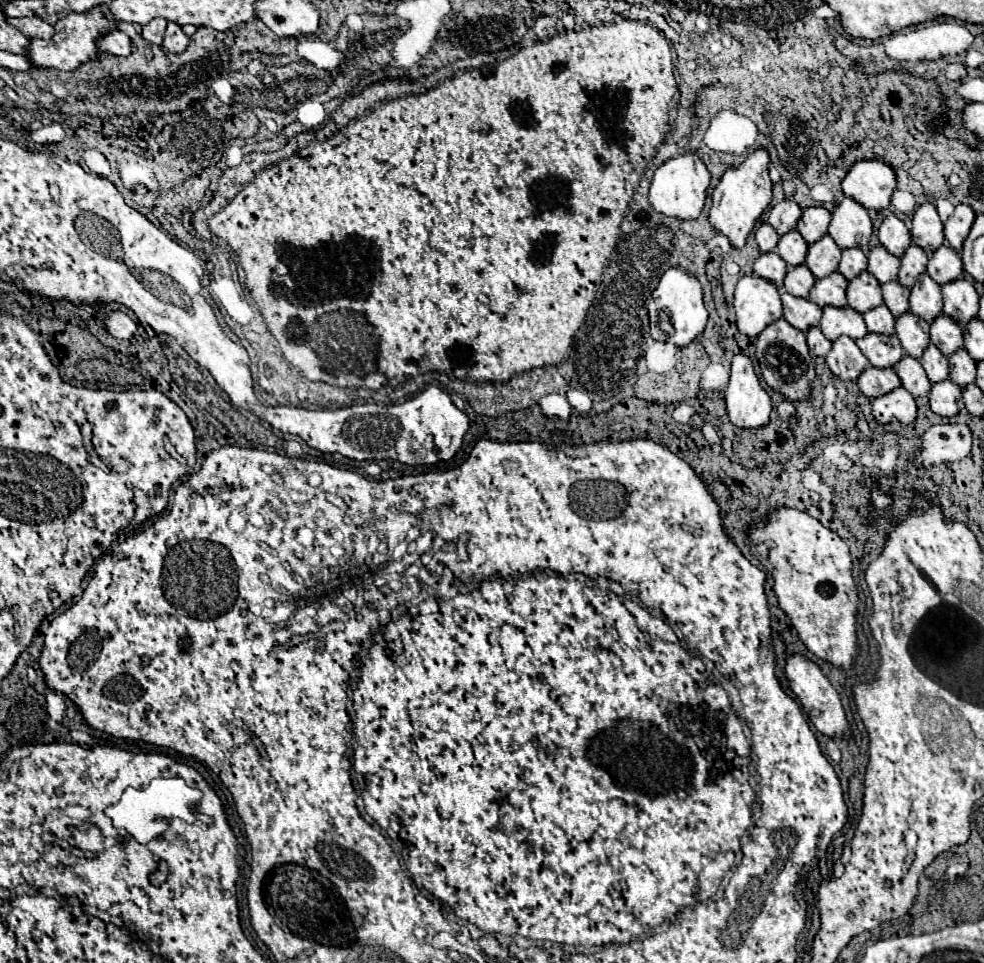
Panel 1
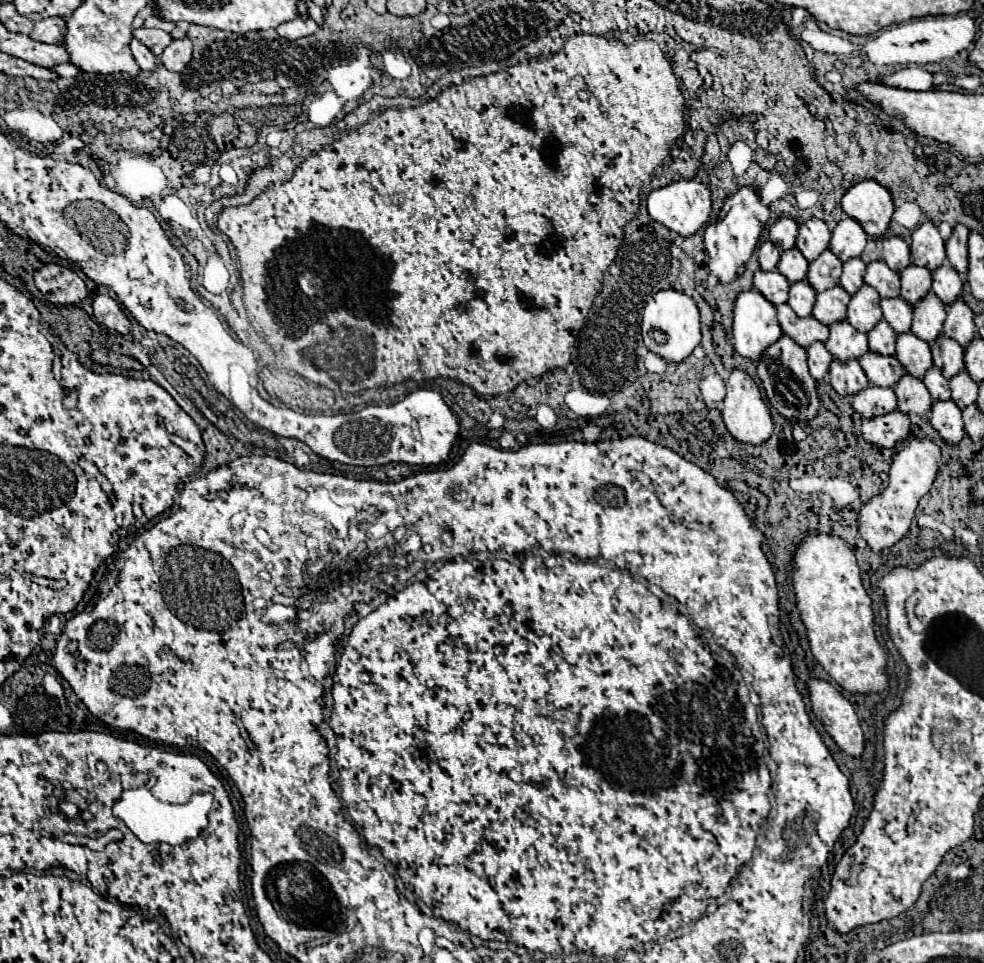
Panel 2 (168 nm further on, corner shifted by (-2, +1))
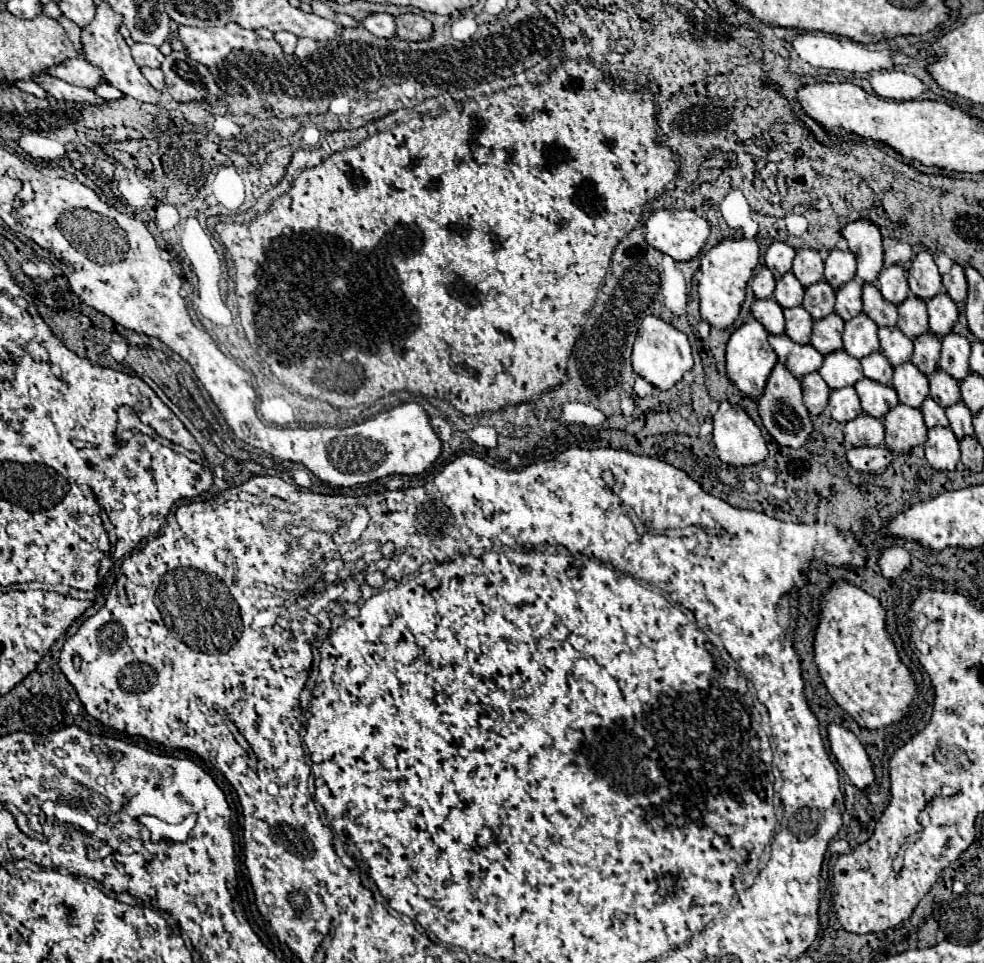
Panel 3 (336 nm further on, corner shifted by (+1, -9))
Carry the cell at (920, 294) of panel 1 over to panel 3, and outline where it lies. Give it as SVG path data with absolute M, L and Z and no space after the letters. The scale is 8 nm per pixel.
M924 333L924 335L916 337L912 363L924 375L932 375L938 369L938 359L940 359L940 339L932 333Z

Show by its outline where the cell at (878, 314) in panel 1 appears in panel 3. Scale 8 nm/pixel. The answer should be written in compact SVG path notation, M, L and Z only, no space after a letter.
M872 353L862 359L864 375L872 381L878 381L882 385L892 385L892 365L886 361L882 353Z

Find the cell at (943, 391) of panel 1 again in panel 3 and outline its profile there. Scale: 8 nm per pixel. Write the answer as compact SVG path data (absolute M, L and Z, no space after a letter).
M948 427L928 429L924 451L926 451L926 461L936 471L954 471L960 461L958 439Z

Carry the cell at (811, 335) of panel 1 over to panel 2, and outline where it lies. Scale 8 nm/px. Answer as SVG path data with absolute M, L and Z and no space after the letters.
M813 343L811 347L807 347L807 355L809 355L809 371L813 379L821 381L829 371L831 353L827 351L825 343Z

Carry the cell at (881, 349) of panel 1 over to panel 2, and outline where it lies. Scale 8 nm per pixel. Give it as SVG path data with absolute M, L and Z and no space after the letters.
M867 351L867 355L863 355L859 363L871 385L893 387L905 373L895 355L875 355L875 351Z

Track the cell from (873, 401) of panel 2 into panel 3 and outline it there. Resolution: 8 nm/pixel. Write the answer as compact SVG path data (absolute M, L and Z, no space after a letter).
M860 415L844 425L844 441L848 447L876 447L884 441L884 423L882 419L870 417L870 415Z

